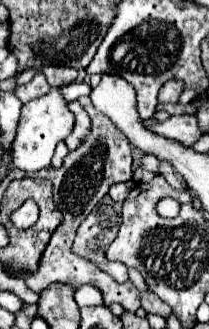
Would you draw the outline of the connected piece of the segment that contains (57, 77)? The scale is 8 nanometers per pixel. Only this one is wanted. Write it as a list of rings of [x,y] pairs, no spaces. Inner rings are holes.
[[[48,65],[42,69],[42,73],[46,75],[50,87],[58,87],[58,85],[70,85],[76,81],[78,71],[70,69],[70,67],[62,67],[62,65]]]

